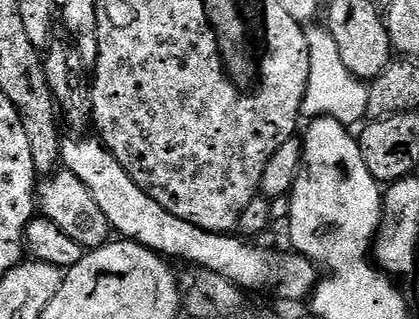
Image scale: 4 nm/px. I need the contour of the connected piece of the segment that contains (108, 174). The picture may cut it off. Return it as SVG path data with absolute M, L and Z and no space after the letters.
M65 138L60 144L60 158L63 166L82 181L90 189L90 193L108 218L109 226L117 231L117 236L132 240L133 243L148 247L156 254L171 257L173 260L185 259L188 263L193 263L196 269L203 269L210 273L218 273L221 277L226 277L227 281L234 282L243 289L250 287L268 287L273 283L276 291L284 299L304 299L311 296L318 282L318 268L315 263L310 262L304 255L287 253L288 255L271 255L264 247L255 247L255 242L245 241L232 233L221 233L218 231L207 231L198 225L190 225L190 221L182 221L182 217L174 217L154 197L150 197L143 189L135 183L122 169L122 165L108 152L107 147L100 142L99 138L92 139L68 139Z

